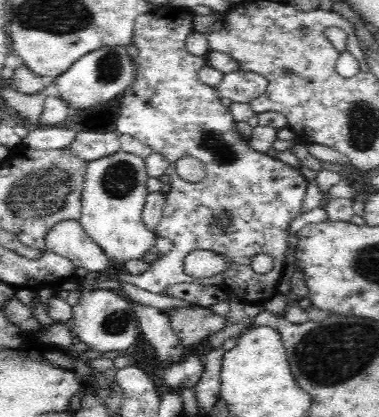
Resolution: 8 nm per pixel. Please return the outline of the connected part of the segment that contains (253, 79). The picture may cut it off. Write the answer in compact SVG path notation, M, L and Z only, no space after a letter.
M240 69L226 73L215 89L222 98L231 99L234 103L246 103L263 95L268 85L262 75Z

